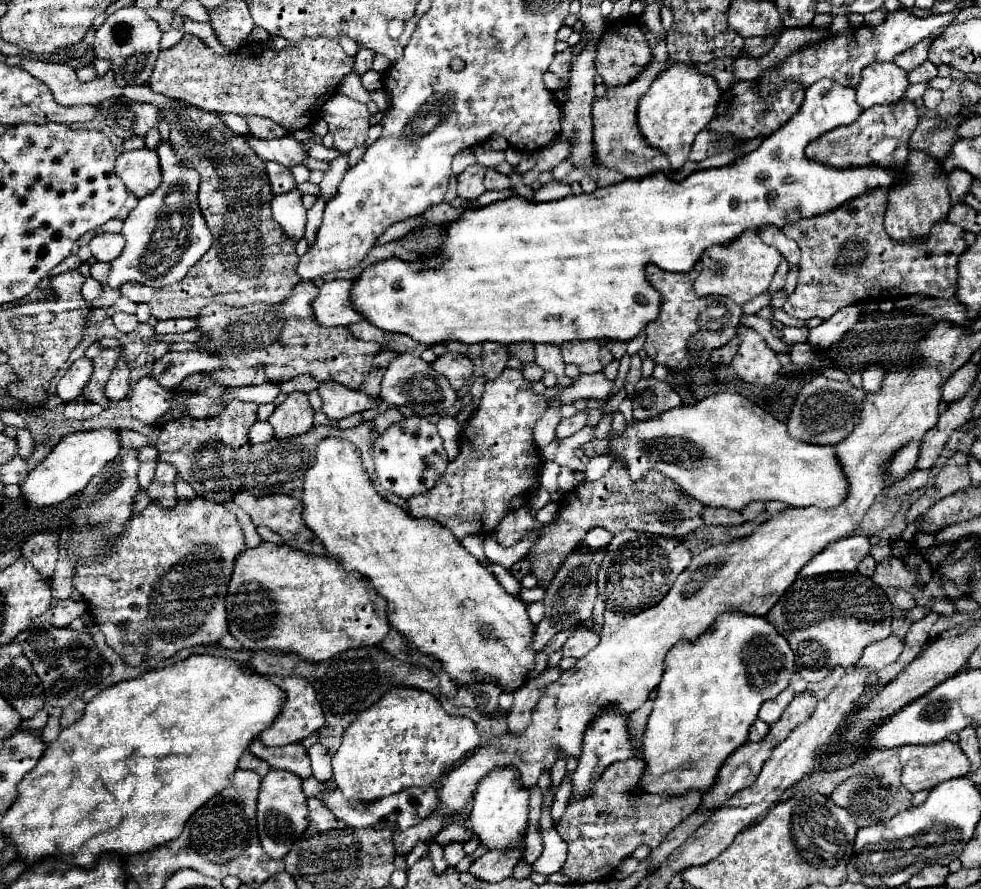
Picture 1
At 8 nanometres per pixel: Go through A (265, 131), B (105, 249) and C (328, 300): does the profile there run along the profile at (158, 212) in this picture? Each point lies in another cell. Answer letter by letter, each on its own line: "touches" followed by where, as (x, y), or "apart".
A: apart
B: touches (123, 247)
C: apart

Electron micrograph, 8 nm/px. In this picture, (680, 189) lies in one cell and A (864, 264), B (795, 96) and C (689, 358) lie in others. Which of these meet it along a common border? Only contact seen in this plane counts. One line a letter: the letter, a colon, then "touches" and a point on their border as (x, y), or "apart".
A: touches (835, 207)
B: touches (790, 116)
C: touches (654, 288)

